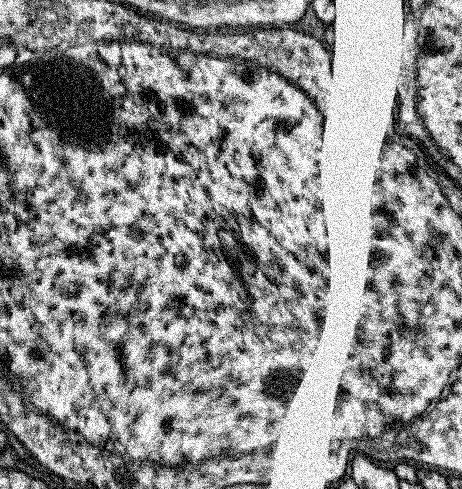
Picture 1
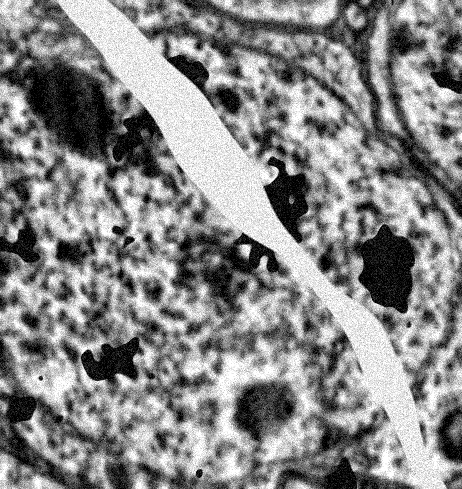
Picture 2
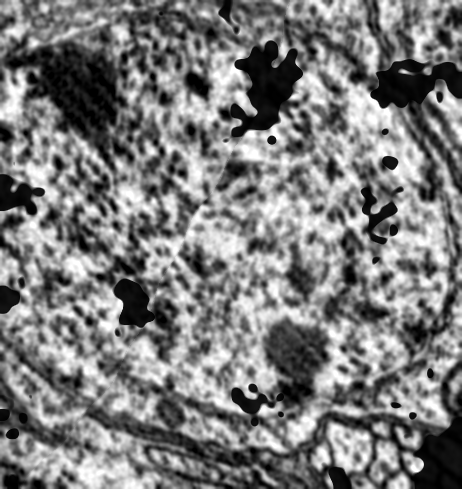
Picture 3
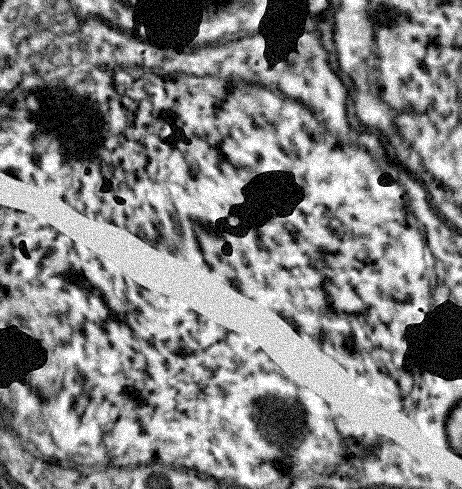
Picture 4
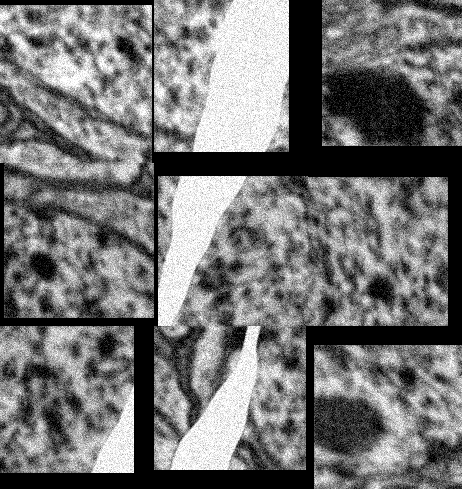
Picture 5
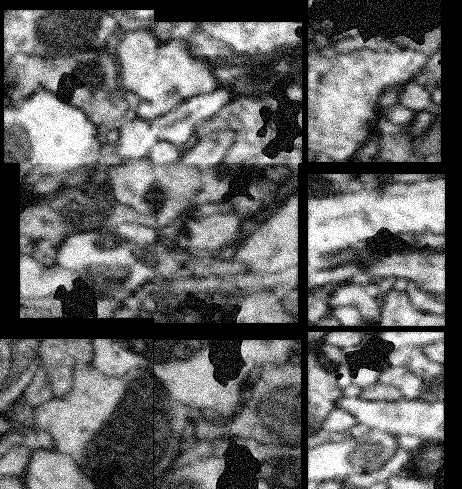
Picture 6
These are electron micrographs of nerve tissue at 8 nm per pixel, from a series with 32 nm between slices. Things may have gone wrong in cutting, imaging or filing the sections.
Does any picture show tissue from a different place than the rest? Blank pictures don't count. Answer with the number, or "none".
6

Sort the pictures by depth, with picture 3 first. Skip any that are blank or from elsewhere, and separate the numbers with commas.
3, 4, 5, 2, 1

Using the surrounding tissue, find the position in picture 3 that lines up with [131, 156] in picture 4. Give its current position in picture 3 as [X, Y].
[142, 143]

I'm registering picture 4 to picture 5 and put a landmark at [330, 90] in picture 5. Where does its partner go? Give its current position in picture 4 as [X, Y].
[36, 105]

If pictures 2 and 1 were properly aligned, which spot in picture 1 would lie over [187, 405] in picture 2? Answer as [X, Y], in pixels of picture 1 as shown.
[207, 381]

